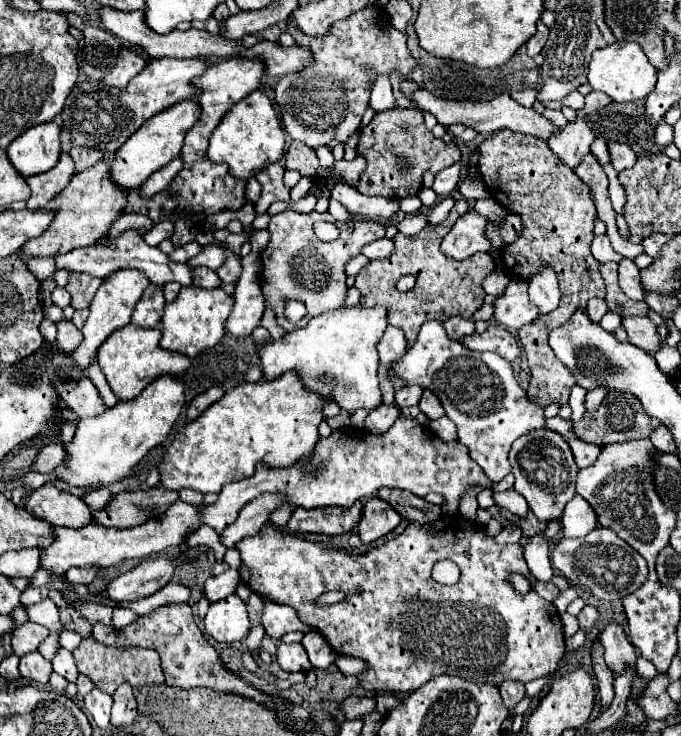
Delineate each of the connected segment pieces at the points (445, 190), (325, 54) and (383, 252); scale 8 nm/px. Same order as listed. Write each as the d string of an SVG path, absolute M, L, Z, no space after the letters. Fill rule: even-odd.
M459 160L453 166L449 166L449 168L445 168L445 170L435 174L435 182L433 182L431 188L437 192L439 198L445 198L455 190L455 186L459 184L459 176L461 176L463 166L465 166L465 162Z
M375 4L365 6L345 20L333 22L325 36L307 36L293 20L287 24L287 30L295 42L305 42L305 46L313 50L315 64L305 68L301 74L281 78L275 86L275 102L281 110L281 120L289 136L311 148L325 146L331 140L345 144L361 126L373 74L391 74L393 70L399 70L409 78L409 70L417 64L409 54L407 34L395 30L387 12ZM365 66L369 68L367 72L363 70Z
M381 238L375 242L369 242L361 248L361 254L367 256L369 260L377 260L377 258L385 258L393 252L393 240L391 238Z

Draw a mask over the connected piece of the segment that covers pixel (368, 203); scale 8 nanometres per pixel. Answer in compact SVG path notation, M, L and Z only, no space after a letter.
M337 184L331 190L331 198L341 202L351 216L359 218L371 218L371 220L381 220L387 222L391 216L399 210L399 202L391 198L381 198L381 196L365 196L357 188L351 188L347 184Z

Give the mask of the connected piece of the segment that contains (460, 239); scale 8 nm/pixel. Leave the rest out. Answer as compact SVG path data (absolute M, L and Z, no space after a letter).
M471 210L469 214L461 216L453 224L449 234L441 242L441 250L443 250L443 254L449 254L457 260L465 260L477 252L495 252L499 270L505 270L499 250L493 248L493 244L485 232L487 232L487 218L483 218L483 216L475 214L475 210Z

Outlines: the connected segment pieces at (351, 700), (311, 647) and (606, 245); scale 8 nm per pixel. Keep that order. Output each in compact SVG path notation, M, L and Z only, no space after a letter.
M349 696L341 704L341 712L345 720L357 720L363 714L369 714L375 710L375 698L361 698L361 696Z
M309 632L309 634L305 634L305 638L301 642L305 646L305 650L309 654L309 660L315 668L327 668L329 664L335 662L335 656L337 656L337 652L333 648L329 648L327 640L321 638L321 636L323 634Z
M607 234L595 236L593 246L591 246L591 252L593 252L593 256L595 256L599 262L621 262L621 260L623 260L623 256L613 250Z

